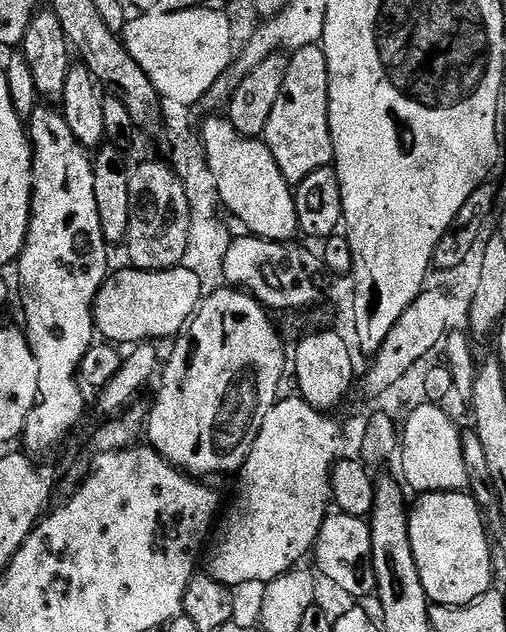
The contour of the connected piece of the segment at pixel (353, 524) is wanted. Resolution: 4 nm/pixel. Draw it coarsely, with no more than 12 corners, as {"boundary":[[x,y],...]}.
{"boundary":[[333,511],[311,550],[316,572],[374,596],[368,520]]}

